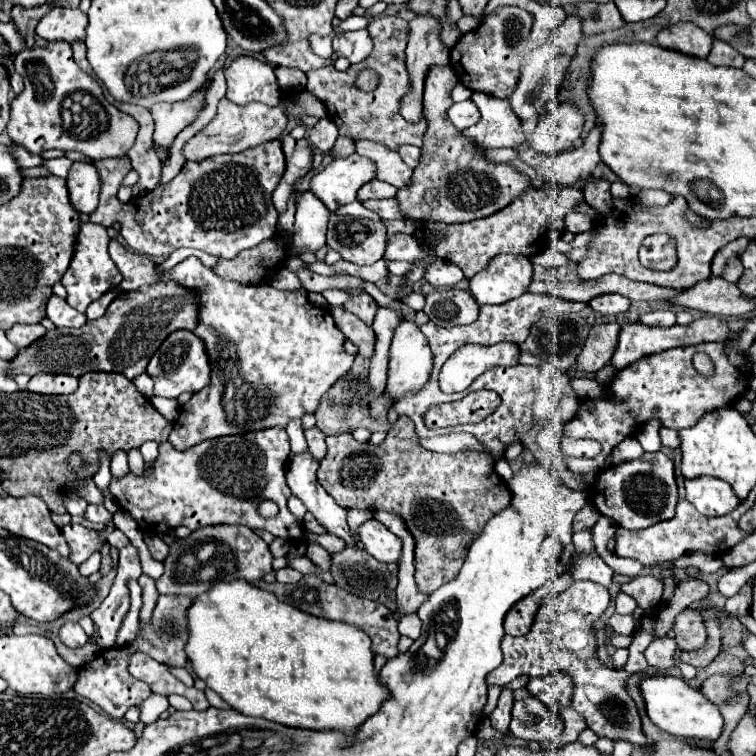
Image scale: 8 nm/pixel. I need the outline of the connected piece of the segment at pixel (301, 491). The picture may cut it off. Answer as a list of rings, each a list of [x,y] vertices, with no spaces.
[[[308,451],[302,455],[290,455],[286,471],[288,487],[328,533],[344,539],[346,545],[362,547],[362,543],[352,537],[352,531],[346,523],[346,511],[336,505],[336,501],[316,481],[316,469],[318,463],[310,457]]]

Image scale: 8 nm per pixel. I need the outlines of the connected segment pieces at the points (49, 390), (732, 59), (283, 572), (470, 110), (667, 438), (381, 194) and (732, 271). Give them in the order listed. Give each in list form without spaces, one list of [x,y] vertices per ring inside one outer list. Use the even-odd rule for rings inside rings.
[[[38,373],[28,381],[28,391],[42,395],[70,395],[76,391],[76,387],[78,387],[78,379],[68,375]]]
[[[714,41],[712,51],[708,55],[708,63],[712,65],[730,65],[730,67],[742,67],[744,65],[744,57],[732,49],[728,43],[724,41]]]
[[[282,567],[282,569],[276,571],[276,579],[278,579],[280,583],[298,583],[298,581],[302,579],[302,573],[298,573],[298,571],[292,569],[292,567]]]
[[[468,99],[468,101],[462,101],[462,103],[452,103],[452,107],[448,109],[448,119],[452,121],[452,125],[456,129],[468,129],[470,125],[478,123],[480,121],[480,113],[476,109],[476,105]]]
[[[660,427],[660,437],[662,437],[662,445],[664,447],[678,447],[678,433],[676,429],[668,429],[668,427]]]
[[[374,179],[372,183],[366,183],[366,185],[358,191],[358,199],[364,201],[364,199],[384,199],[384,197],[394,197],[396,191],[398,191],[396,187],[384,183],[384,181]]]
[[[730,259],[730,261],[726,263],[726,267],[724,267],[722,277],[724,277],[728,283],[738,283],[742,271],[744,271],[744,267],[742,267],[740,259]]]

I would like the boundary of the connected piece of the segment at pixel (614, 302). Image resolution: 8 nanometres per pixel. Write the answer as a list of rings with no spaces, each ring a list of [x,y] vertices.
[[[598,295],[596,299],[592,299],[588,303],[594,311],[602,313],[602,315],[618,315],[624,313],[630,307],[630,301],[624,299],[622,295]]]

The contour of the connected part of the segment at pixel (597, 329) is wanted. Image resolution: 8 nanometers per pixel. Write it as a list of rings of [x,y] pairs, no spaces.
[[[618,323],[594,325],[582,347],[582,353],[574,363],[574,371],[594,375],[594,371],[600,371],[604,365],[608,365],[612,359],[612,351],[616,351],[618,333],[620,333]]]

